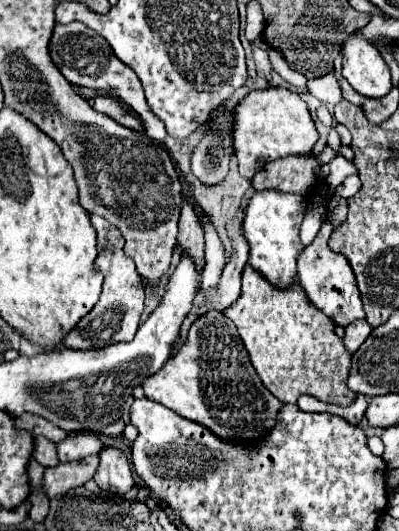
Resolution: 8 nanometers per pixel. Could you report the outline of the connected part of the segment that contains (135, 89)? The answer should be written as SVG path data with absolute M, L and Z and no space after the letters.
M56 23L54 25L54 33L50 39L50 57L54 61L54 65L58 67L58 71L72 83L72 85L82 85L82 87L92 87L92 89L110 89L116 91L116 97L128 105L130 109L134 109L134 113L144 121L146 125L146 133L156 139L156 141L164 141L166 137L166 129L164 125L150 113L150 107L146 105L144 99L144 91L142 85L136 77L136 73L126 67L122 61L118 61L110 49L110 45L104 41L104 37L100 37L94 29L90 29L84 23Z

